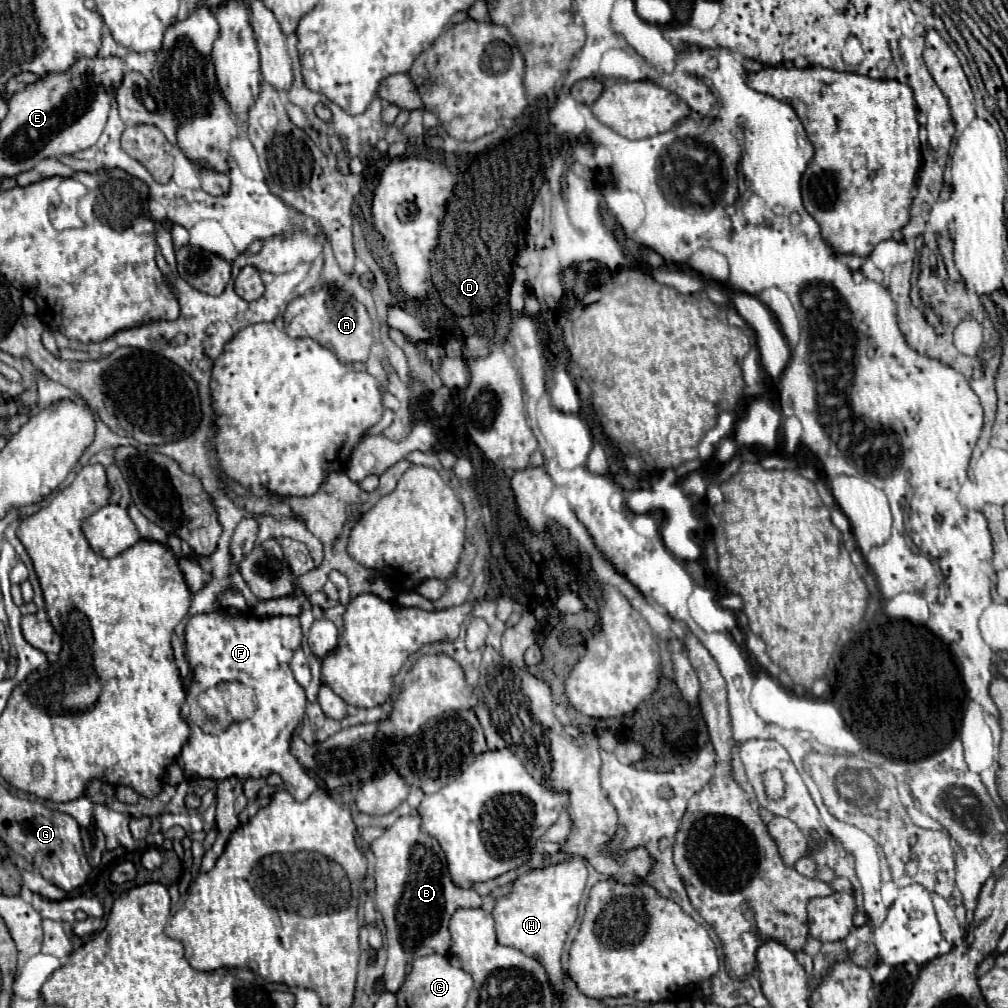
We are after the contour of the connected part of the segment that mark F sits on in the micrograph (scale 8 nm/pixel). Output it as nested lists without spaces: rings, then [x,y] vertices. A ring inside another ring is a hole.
[[[214,610],[188,620],[186,656],[194,672],[194,680],[202,686],[202,690],[228,680],[250,684],[258,698],[258,708],[250,720],[250,726],[242,726],[240,730],[206,734],[192,726],[190,740],[176,760],[186,780],[224,780],[230,776],[246,780],[266,778],[268,774],[276,772],[282,776],[286,790],[300,802],[318,788],[314,776],[310,776],[308,770],[302,768],[300,762],[290,754],[292,732],[300,724],[306,710],[304,688],[294,680],[290,670],[290,658],[298,648],[302,648],[298,616],[254,618],[232,616],[228,612]]]

